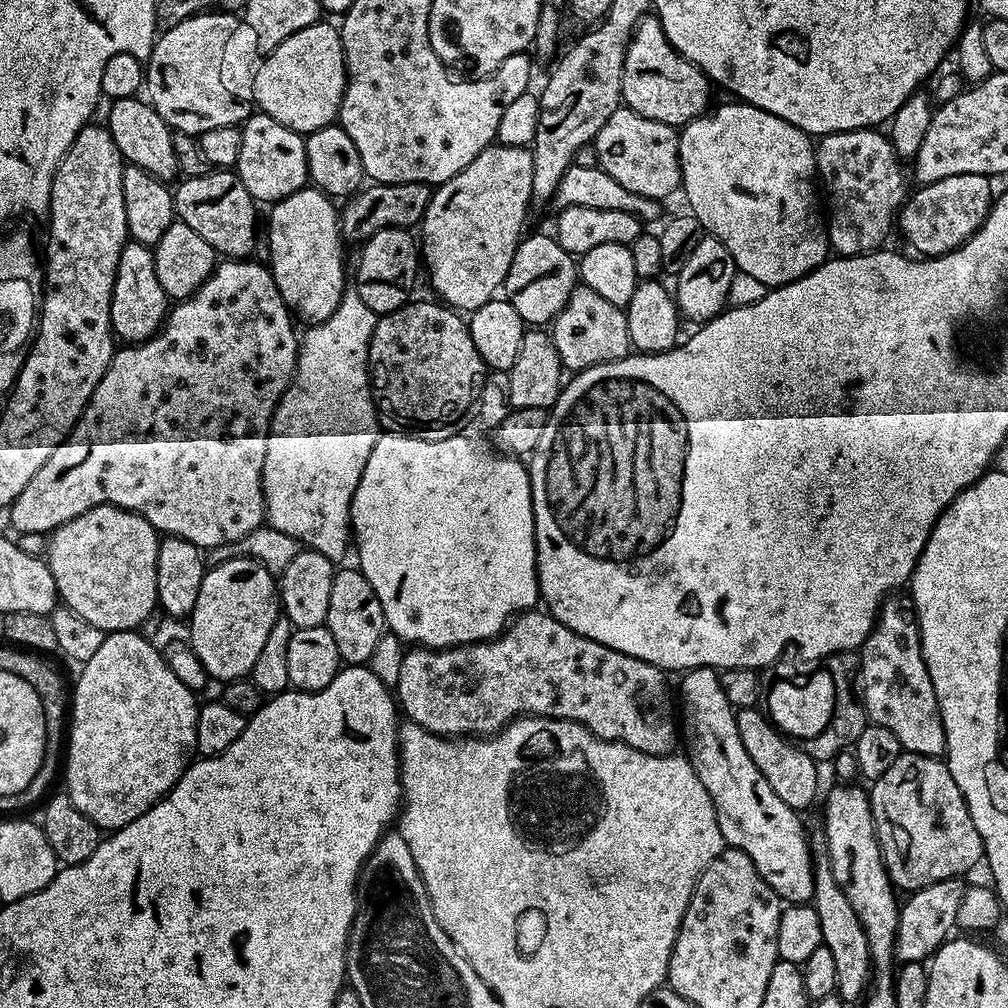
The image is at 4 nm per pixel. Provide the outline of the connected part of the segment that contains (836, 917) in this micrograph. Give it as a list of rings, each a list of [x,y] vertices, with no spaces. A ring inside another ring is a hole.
[[[816,838],[810,844],[814,857],[814,890],[811,905],[818,914],[818,923],[822,925],[823,947],[830,950],[834,958],[834,966],[838,969],[838,982],[835,995],[845,1002],[859,1001],[865,995],[873,975],[870,946],[866,942],[866,930],[862,930],[862,922],[858,922],[858,914],[854,914],[854,906],[842,894],[842,886],[838,886],[834,878],[834,870],[828,861],[828,846],[823,839]],[[861,995],[861,996],[860,996]],[[860,996],[860,997],[859,997]]]

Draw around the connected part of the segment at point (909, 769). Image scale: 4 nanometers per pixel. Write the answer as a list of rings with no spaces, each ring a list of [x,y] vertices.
[[[901,751],[898,762],[871,785],[870,799],[880,853],[884,855],[888,876],[897,889],[905,888],[905,893],[911,894],[934,882],[963,877],[963,872],[970,871],[979,860],[981,863],[984,843],[970,818],[962,790],[958,790],[958,782],[954,782],[943,759]]]

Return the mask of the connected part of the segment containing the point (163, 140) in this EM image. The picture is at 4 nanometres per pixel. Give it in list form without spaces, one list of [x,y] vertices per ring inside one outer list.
[[[131,96],[111,101],[112,109],[108,112],[108,120],[106,119],[107,130],[128,164],[146,170],[159,180],[175,181],[180,167],[178,166],[178,154],[174,154],[173,129],[169,128],[167,122],[153,110],[151,103],[141,100],[136,96]]]

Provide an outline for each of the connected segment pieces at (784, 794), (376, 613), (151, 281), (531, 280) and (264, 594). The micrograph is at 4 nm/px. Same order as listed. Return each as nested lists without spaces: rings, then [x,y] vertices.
[[[759,707],[739,709],[736,712],[736,721],[742,746],[746,746],[746,754],[750,754],[754,766],[762,770],[762,778],[770,782],[774,794],[778,794],[778,798],[782,798],[782,802],[786,802],[786,806],[791,808],[805,810],[804,808],[810,807],[820,792],[817,761],[810,759],[803,747],[795,748],[796,744],[784,735]]]
[[[341,567],[334,578],[334,587],[330,590],[330,610],[326,610],[324,624],[334,638],[334,646],[338,646],[341,661],[348,666],[364,666],[371,661],[374,646],[386,634],[382,602],[378,602],[378,594],[374,594],[374,586],[366,582],[359,567]]]
[[[125,244],[122,258],[118,258],[118,270],[110,302],[113,333],[119,339],[121,336],[129,345],[149,340],[160,331],[169,311],[170,297],[162,290],[162,282],[158,282],[153,249],[147,244]]]
[[[525,235],[516,247],[514,262],[504,279],[503,295],[518,310],[528,326],[548,326],[566,306],[570,294],[578,286],[578,264],[571,252],[562,250],[555,235]]]
[[[243,554],[213,563],[202,578],[202,590],[198,590],[198,602],[194,602],[194,610],[190,617],[190,643],[209,677],[213,681],[220,680],[219,682],[231,682],[247,677],[254,662],[258,662],[258,654],[262,654],[262,646],[266,646],[266,638],[281,612],[278,580],[269,568]]]

